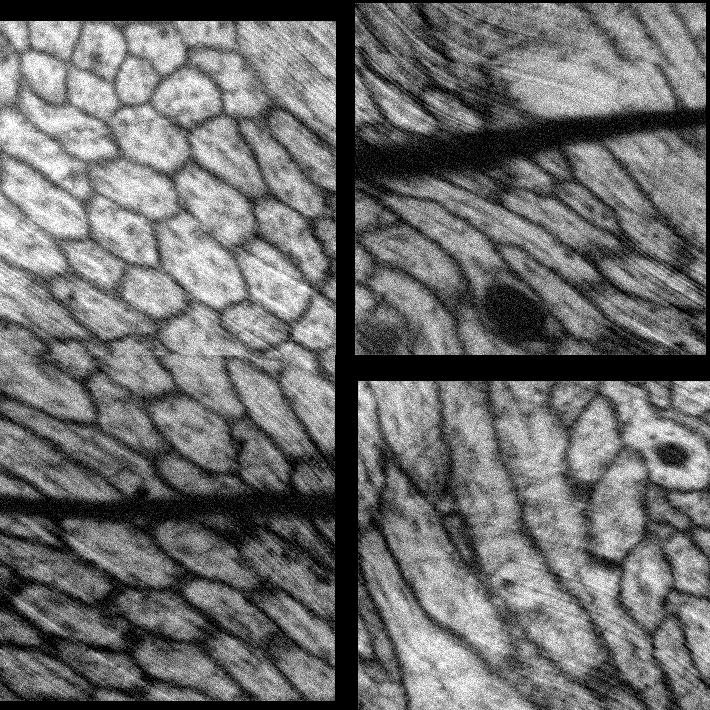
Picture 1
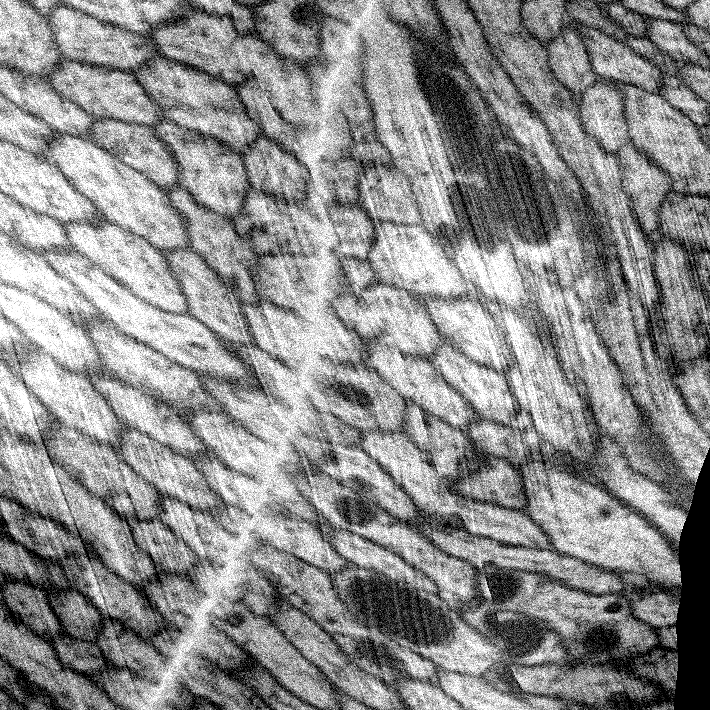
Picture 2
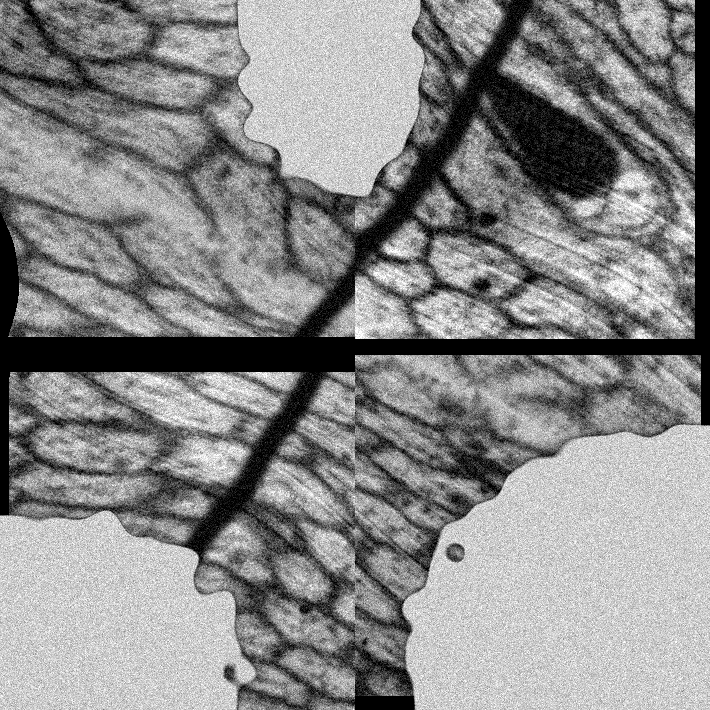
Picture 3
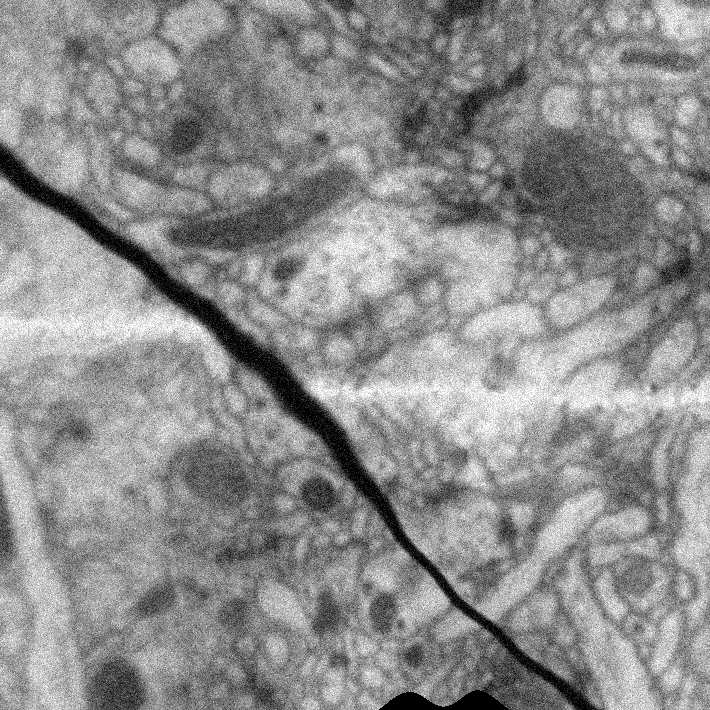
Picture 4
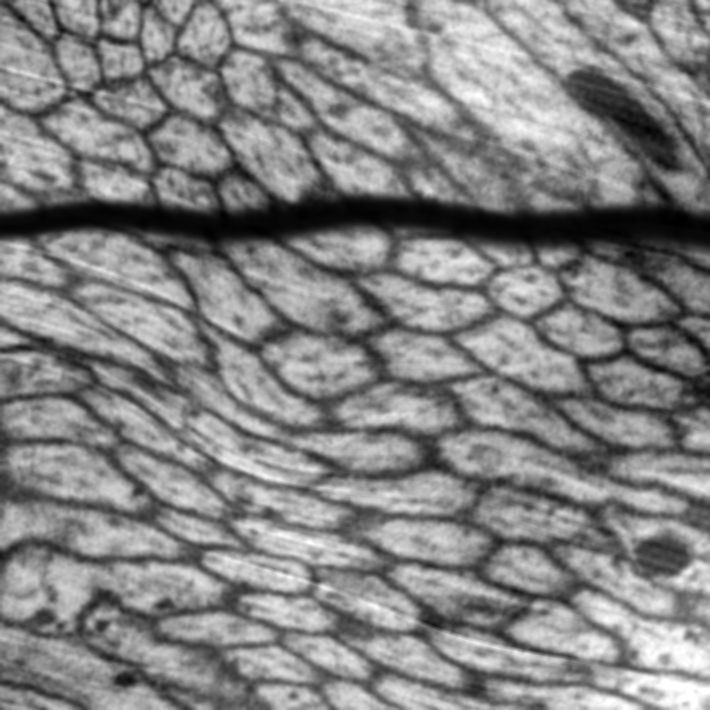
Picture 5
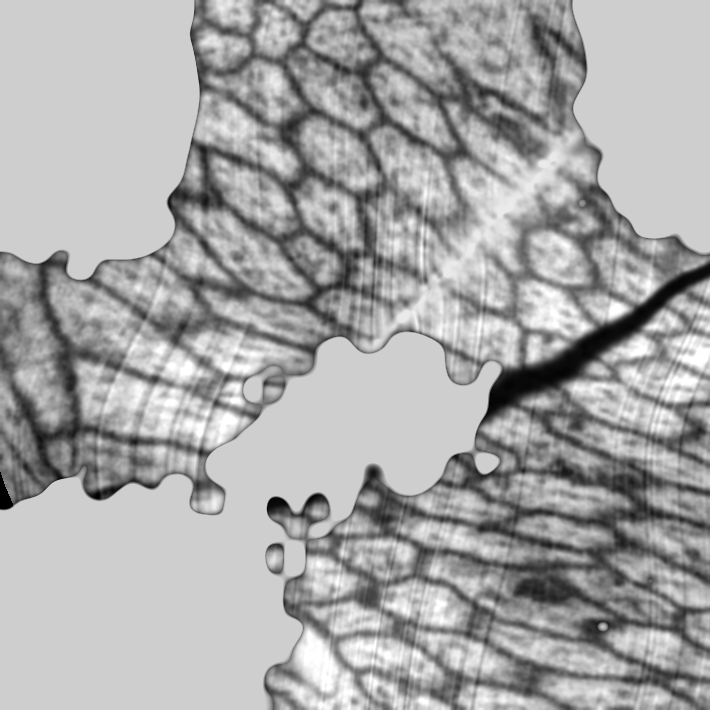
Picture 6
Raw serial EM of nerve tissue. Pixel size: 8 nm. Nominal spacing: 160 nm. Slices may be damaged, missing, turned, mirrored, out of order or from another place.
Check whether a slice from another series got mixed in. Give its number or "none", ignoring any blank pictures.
4

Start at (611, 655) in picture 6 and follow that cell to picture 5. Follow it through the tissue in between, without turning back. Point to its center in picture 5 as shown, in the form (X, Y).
(408, 656)

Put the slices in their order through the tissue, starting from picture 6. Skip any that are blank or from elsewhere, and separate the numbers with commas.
6, 5, 1, 3, 2

